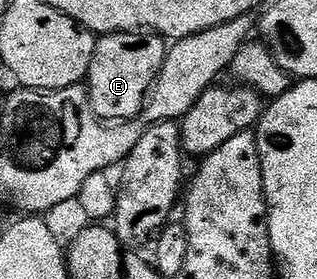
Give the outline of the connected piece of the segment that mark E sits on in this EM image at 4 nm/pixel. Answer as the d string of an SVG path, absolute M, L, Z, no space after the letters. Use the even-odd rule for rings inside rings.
M119 31L99 36L86 80L88 100L96 118L101 121L135 120L143 112L148 92L167 56L165 40L155 33Z

